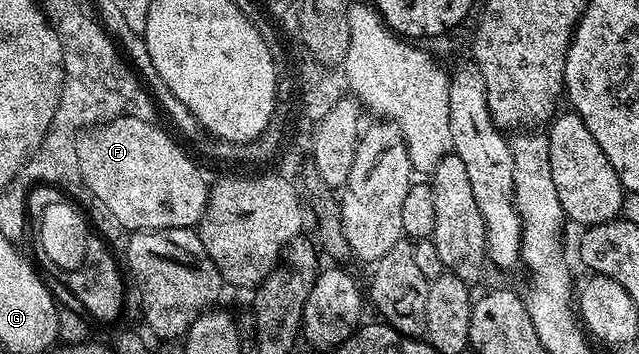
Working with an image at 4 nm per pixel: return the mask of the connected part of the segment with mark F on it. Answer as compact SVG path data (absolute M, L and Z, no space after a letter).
M119 117L112 121L105 122L95 126L95 130L91 132L91 137L86 143L84 154L84 177L88 184L90 196L96 202L102 203L117 218L117 222L122 228L128 231L142 231L144 229L190 229L198 226L199 220L203 218L203 213L207 210L207 195L209 192L209 181L203 178L203 173L199 170L199 165L166 133L163 129L155 126L154 120L146 121L140 117Z

